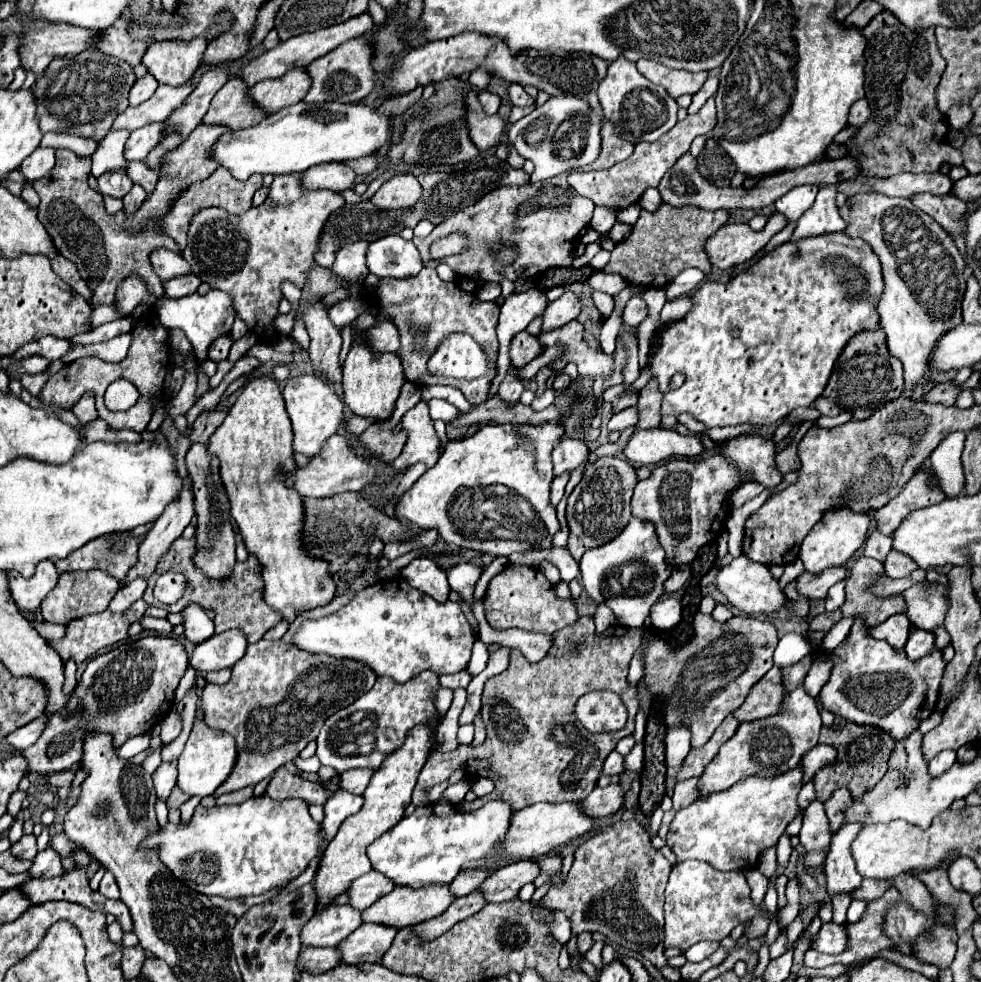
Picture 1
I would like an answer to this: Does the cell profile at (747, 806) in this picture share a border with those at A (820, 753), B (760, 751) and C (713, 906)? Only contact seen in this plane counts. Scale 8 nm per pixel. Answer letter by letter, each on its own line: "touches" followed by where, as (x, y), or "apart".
A: touches (801, 773)
B: touches (750, 776)
C: touches (707, 863)

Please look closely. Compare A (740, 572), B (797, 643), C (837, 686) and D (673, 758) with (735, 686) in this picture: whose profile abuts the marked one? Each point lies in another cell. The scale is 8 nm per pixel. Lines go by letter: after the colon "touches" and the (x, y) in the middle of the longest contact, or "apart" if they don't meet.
A: touches (755, 615)
B: touches (774, 651)
C: apart
D: touches (687, 727)

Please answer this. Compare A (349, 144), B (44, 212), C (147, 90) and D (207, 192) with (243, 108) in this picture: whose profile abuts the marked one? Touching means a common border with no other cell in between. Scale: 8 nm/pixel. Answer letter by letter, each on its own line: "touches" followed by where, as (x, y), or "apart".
A: touches (250, 125)
B: touches (216, 126)
C: apart
D: apart

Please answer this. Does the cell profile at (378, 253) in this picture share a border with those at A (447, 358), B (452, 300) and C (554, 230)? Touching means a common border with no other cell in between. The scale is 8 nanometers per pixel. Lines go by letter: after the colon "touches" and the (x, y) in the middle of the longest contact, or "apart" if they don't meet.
A: apart
B: touches (404, 277)
C: touches (418, 252)

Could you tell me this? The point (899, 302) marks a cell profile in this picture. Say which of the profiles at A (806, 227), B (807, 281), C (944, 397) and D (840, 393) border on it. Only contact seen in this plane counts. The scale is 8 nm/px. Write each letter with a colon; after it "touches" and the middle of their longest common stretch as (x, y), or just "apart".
A: touches (841, 219)
B: touches (880, 268)
C: touches (927, 391)
D: touches (894, 356)

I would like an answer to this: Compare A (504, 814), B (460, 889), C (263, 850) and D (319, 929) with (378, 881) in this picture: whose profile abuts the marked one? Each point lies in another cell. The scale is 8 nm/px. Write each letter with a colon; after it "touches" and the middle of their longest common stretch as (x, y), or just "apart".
A: touches (384, 877)
B: apart
C: apart
D: touches (354, 907)

